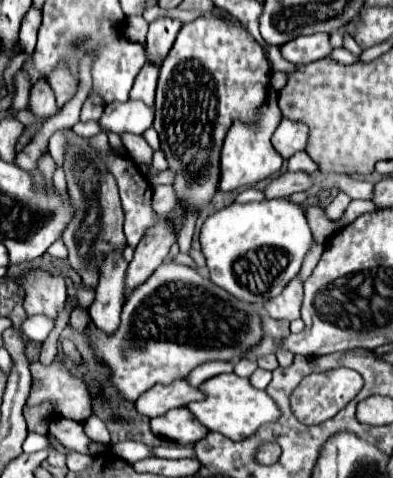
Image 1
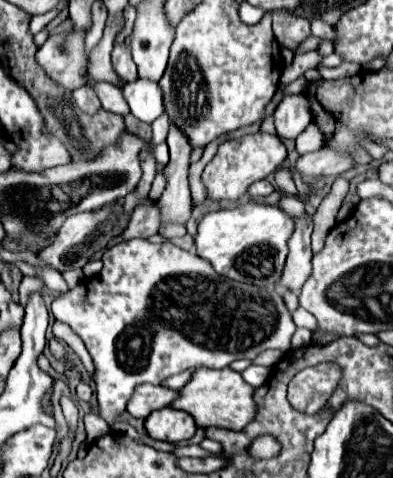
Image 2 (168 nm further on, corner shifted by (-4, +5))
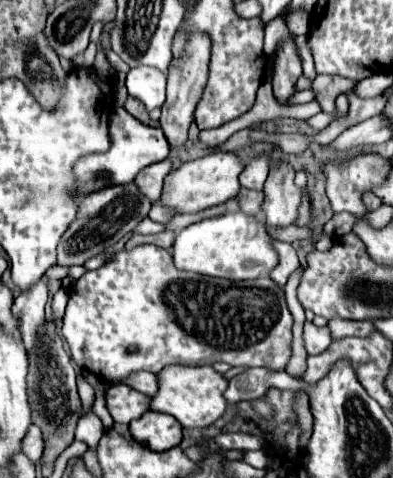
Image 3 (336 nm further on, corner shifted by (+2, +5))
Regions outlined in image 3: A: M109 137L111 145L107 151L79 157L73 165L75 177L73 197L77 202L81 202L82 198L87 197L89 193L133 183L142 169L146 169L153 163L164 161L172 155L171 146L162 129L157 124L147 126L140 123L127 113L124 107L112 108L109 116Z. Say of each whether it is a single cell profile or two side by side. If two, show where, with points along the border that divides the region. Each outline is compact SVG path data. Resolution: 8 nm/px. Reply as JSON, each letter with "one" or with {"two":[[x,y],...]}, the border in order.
{"A":"one"}

